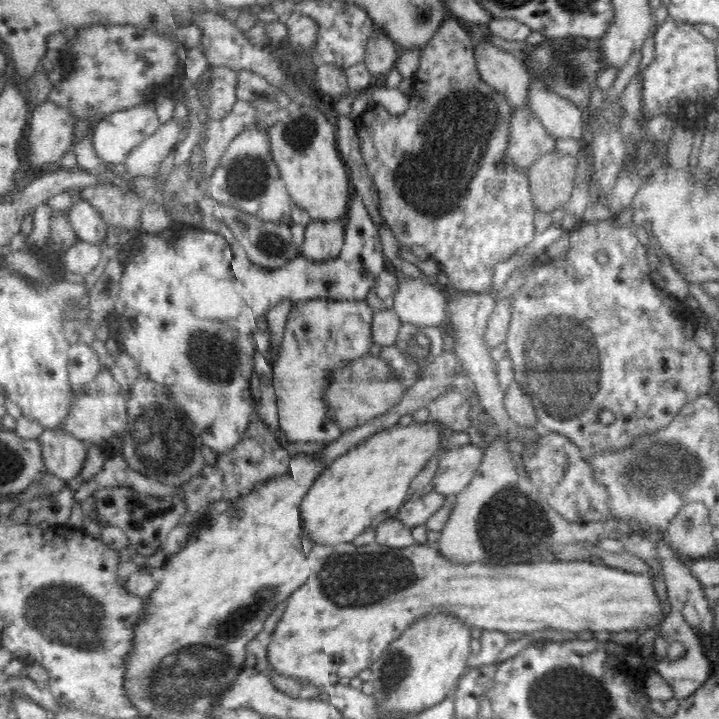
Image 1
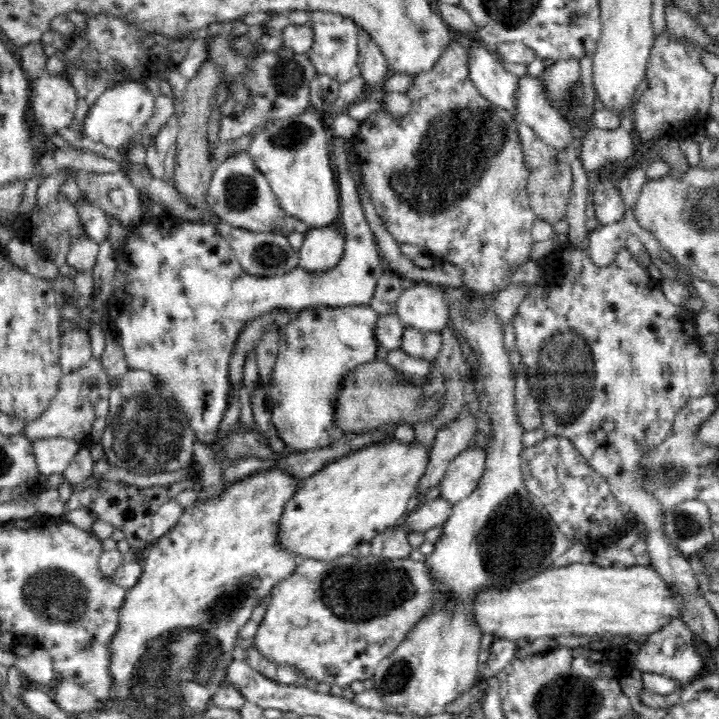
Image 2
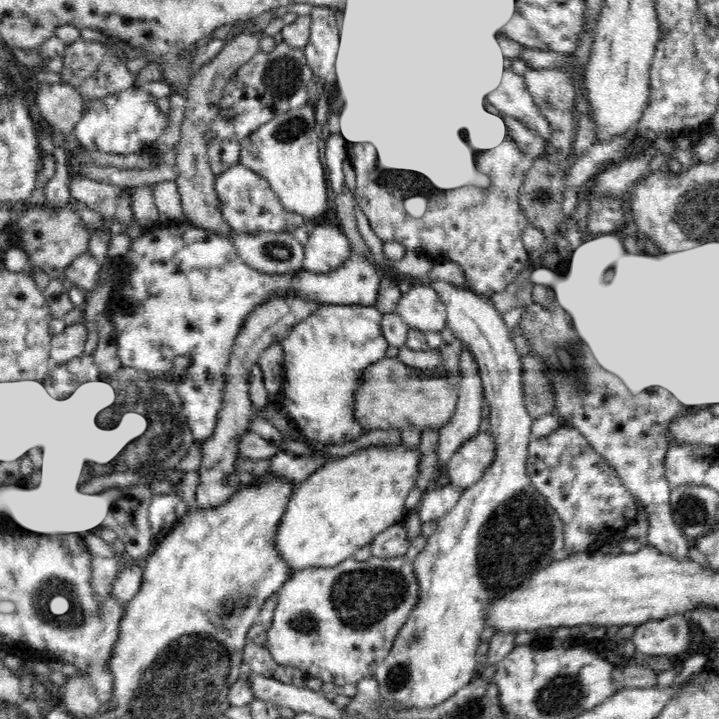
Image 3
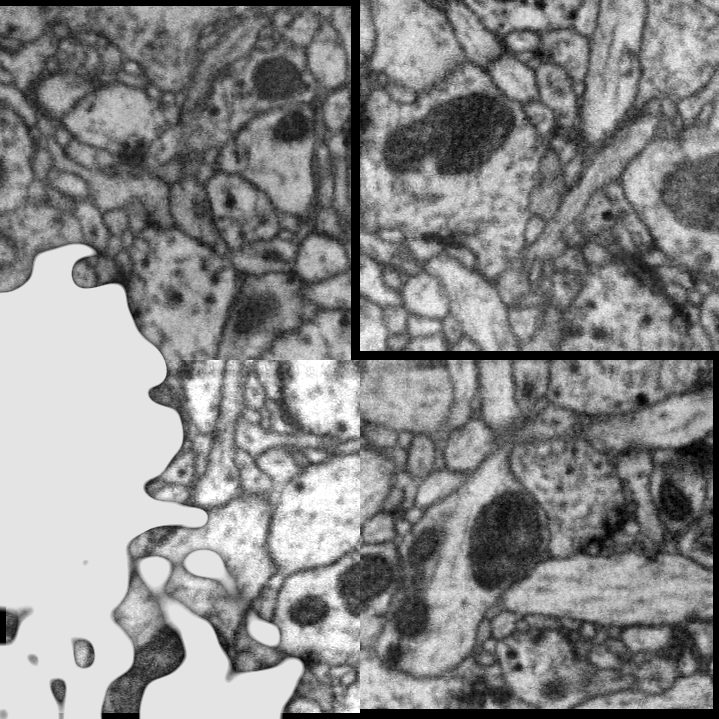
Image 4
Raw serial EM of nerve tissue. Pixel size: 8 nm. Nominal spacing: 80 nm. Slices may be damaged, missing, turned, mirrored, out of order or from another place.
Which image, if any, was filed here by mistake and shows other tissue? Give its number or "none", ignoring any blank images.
none

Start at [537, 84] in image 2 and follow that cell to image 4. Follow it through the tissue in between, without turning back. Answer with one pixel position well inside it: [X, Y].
[517, 81]

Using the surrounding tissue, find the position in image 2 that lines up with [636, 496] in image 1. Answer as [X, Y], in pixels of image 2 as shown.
[635, 502]

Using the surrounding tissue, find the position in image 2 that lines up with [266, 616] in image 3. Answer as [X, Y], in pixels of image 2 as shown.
[260, 613]

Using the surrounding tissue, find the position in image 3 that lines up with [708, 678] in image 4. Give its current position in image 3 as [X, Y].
[715, 672]

